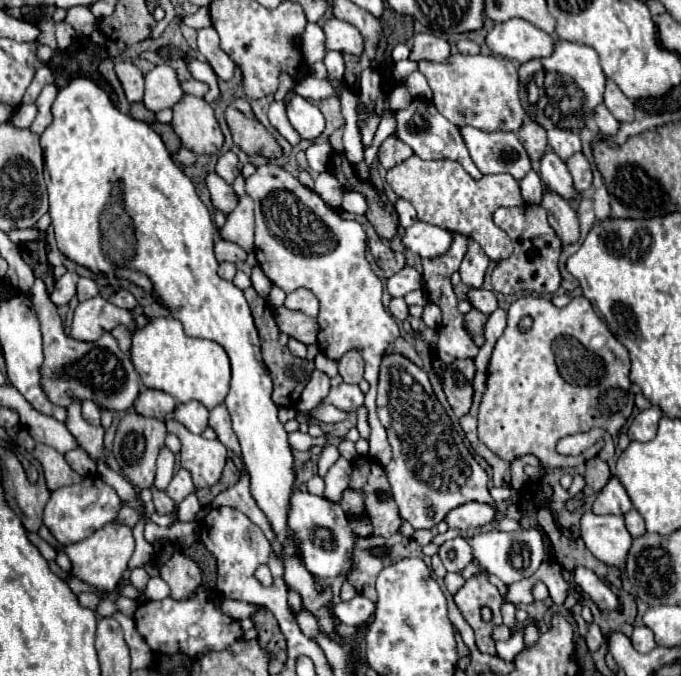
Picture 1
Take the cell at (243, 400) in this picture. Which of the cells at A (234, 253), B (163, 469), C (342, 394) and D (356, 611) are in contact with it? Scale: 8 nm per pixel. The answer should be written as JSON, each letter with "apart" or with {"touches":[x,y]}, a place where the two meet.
{"A":{"touches":[214,250]},"B":"apart","C":"apart","D":{"touches":[334,613]}}

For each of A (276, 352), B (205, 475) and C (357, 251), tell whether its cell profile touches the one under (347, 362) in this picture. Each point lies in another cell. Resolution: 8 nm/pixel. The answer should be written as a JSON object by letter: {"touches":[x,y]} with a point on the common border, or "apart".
{"A":"apart","B":"apart","C":{"touches":[360,356]}}

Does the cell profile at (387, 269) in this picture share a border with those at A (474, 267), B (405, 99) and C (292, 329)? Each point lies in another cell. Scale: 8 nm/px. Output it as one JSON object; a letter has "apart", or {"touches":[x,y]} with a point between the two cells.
{"A":"apart","B":"apart","C":"apart"}

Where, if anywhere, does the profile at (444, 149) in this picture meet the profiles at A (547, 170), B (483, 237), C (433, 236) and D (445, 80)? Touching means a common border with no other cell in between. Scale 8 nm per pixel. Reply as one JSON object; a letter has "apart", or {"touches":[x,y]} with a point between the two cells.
{"A":"apart","B":{"touches":[452,160]},"C":"apart","D":{"touches":[444,116]}}

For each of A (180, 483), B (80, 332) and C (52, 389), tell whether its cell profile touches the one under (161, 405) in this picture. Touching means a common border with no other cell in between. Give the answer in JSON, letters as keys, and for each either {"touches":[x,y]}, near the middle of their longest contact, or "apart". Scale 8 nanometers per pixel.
{"A":"apart","B":"apart","C":{"touches":[137,396]}}

